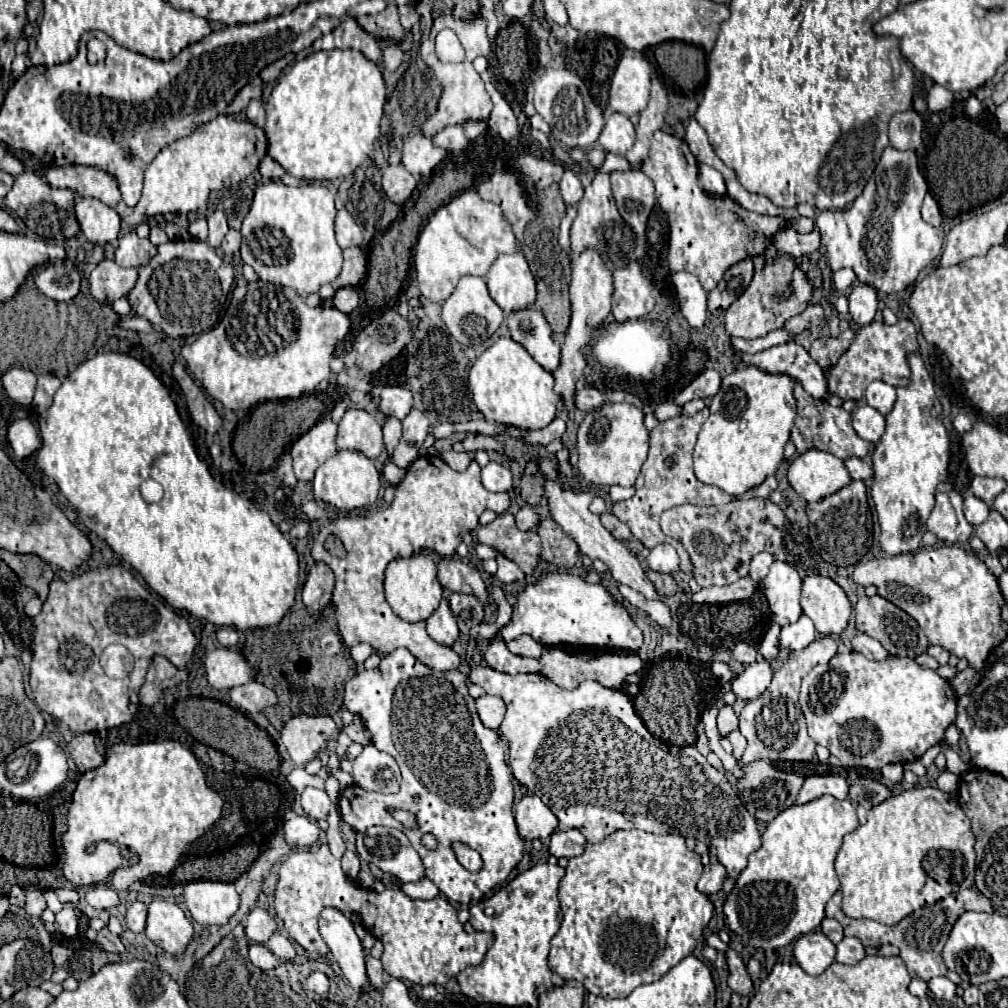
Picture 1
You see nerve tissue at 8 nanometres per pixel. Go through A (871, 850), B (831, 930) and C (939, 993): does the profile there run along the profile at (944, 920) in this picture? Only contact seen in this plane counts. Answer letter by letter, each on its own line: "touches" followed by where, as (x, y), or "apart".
A: touches (904, 917)
B: touches (838, 922)
C: touches (944, 976)

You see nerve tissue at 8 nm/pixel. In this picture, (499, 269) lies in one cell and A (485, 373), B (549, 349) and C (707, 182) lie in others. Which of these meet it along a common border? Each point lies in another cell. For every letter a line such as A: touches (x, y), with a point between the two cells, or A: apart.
A: apart
B: touches (519, 309)
C: apart

